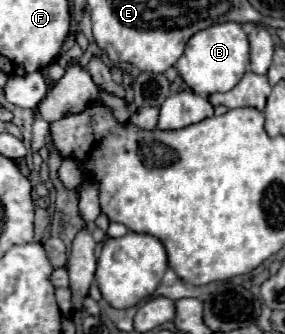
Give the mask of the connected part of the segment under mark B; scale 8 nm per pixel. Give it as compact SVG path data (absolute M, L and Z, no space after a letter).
M238 22L214 24L196 32L184 48L184 54L176 62L176 70L182 80L200 96L214 92L228 92L236 86L236 80L248 70L248 36Z

